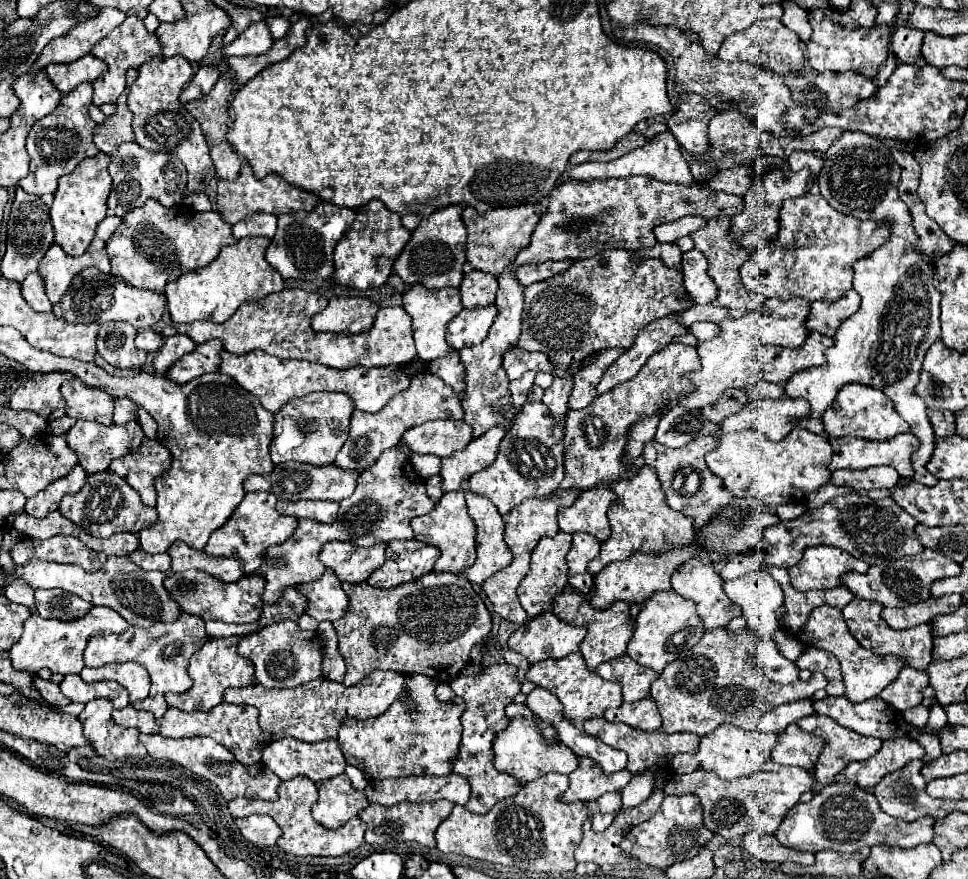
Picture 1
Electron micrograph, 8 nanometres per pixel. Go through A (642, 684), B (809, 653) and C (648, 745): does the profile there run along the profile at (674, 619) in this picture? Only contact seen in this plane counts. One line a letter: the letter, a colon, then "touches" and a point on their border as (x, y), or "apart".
A: touches (641, 664)
B: apart
C: apart

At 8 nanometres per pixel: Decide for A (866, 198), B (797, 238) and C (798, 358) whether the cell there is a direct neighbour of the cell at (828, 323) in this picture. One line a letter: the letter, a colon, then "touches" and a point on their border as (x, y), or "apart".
A: touches (852, 313)
B: touches (831, 300)
C: touches (821, 333)

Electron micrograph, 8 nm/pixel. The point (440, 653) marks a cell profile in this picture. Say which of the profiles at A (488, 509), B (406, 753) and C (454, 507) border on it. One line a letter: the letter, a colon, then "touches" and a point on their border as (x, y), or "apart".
A: touches (466, 579)
B: touches (423, 674)
C: touches (447, 571)

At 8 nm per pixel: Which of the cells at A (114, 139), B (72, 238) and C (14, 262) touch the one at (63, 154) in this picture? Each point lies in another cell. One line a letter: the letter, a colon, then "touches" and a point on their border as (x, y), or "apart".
A: touches (94, 141)
B: touches (73, 170)
C: touches (28, 192)

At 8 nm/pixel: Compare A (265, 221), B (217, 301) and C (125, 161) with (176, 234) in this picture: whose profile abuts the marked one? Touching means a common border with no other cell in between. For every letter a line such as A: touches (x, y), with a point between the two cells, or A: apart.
A: touches (232, 234)
B: touches (200, 267)
C: touches (154, 200)

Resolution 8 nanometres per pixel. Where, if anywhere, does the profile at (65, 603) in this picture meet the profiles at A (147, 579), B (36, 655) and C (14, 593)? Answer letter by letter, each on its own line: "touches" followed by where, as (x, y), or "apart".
A: touches (68, 592)
B: touches (64, 620)
C: touches (34, 601)

